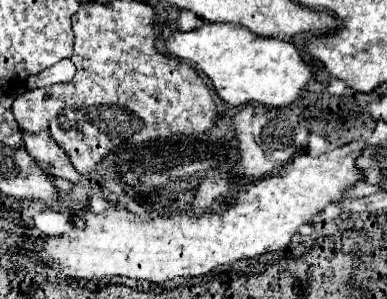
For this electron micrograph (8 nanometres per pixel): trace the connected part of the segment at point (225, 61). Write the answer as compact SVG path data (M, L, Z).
M202 24L190 32L172 34L166 38L166 52L202 70L212 80L220 100L232 108L246 104L260 104L266 108L288 106L300 98L300 90L314 78L312 64L300 60L294 44L260 38L250 30L240 30L240 26Z

